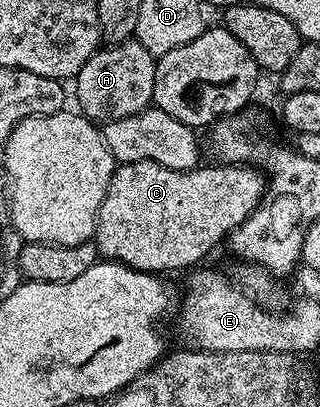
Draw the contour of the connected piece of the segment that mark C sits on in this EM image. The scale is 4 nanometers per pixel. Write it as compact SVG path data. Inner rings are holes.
M152 160L119 164L109 182L109 190L101 202L95 223L93 243L104 261L124 264L139 272L167 274L178 268L196 267L218 244L222 245L231 231L263 201L269 184L262 172L250 166L216 163L216 168L200 166L188 172L169 170Z

